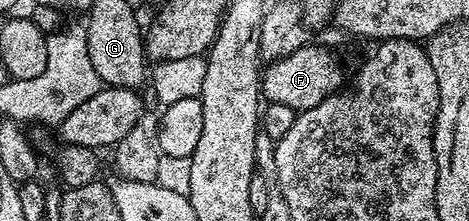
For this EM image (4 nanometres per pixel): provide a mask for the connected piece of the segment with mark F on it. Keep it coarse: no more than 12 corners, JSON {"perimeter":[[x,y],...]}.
{"perimeter":[[311,42],[270,61],[261,92],[296,113],[344,87],[343,68]]}

